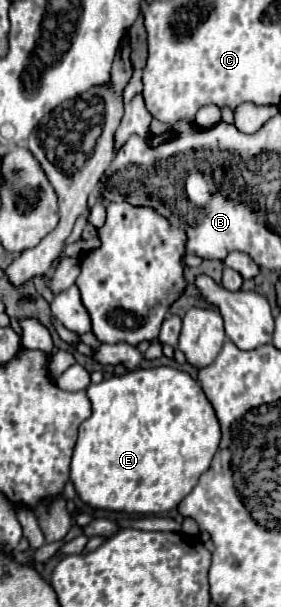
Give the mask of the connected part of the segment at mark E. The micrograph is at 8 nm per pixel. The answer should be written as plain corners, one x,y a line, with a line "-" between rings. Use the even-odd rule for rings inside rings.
158,366
90,384
86,394
92,402
92,414
80,424
70,464
70,481
80,500
90,508
128,514
164,514
176,508
198,484
200,474
208,470
220,442
220,424
200,384
178,368

